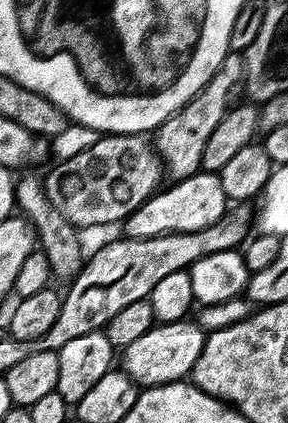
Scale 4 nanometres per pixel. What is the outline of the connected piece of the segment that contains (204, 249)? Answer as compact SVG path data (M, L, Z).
M242 204L235 205L227 209L216 224L208 228L200 228L196 232L184 232L183 234L158 234L155 238L127 238L119 237L119 242L110 242L107 246L102 246L94 255L85 259L82 271L76 275L69 283L70 291L65 291L62 300L62 311L56 324L44 332L42 338L37 338L32 343L33 349L36 350L59 350L68 344L68 340L76 340L76 336L84 336L87 332L93 330L102 330L120 308L126 307L127 304L136 304L136 300L149 299L152 288L156 288L159 280L164 280L164 276L169 276L171 272L180 272L189 268L200 256L212 256L212 252L224 252L241 247L247 241L248 235L252 230L252 214L246 211L247 207Z

